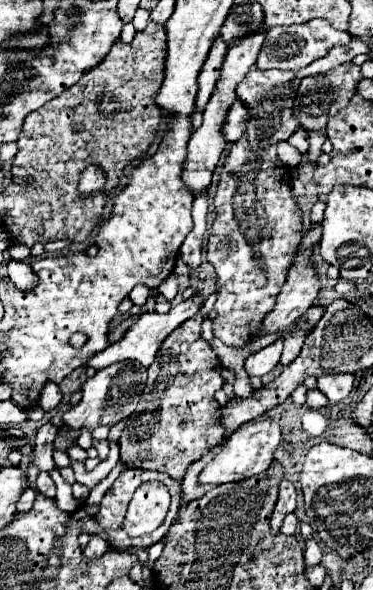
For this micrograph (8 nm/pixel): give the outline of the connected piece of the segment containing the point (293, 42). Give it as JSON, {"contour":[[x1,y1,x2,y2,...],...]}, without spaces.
{"contour":[[310,20,306,24,292,24,292,26,274,26,266,32,266,42,264,48,258,56,258,68,268,70,268,68,278,68,278,70,300,70,312,64,314,60,326,56,334,46,348,44,350,34,332,28,326,20]]}

